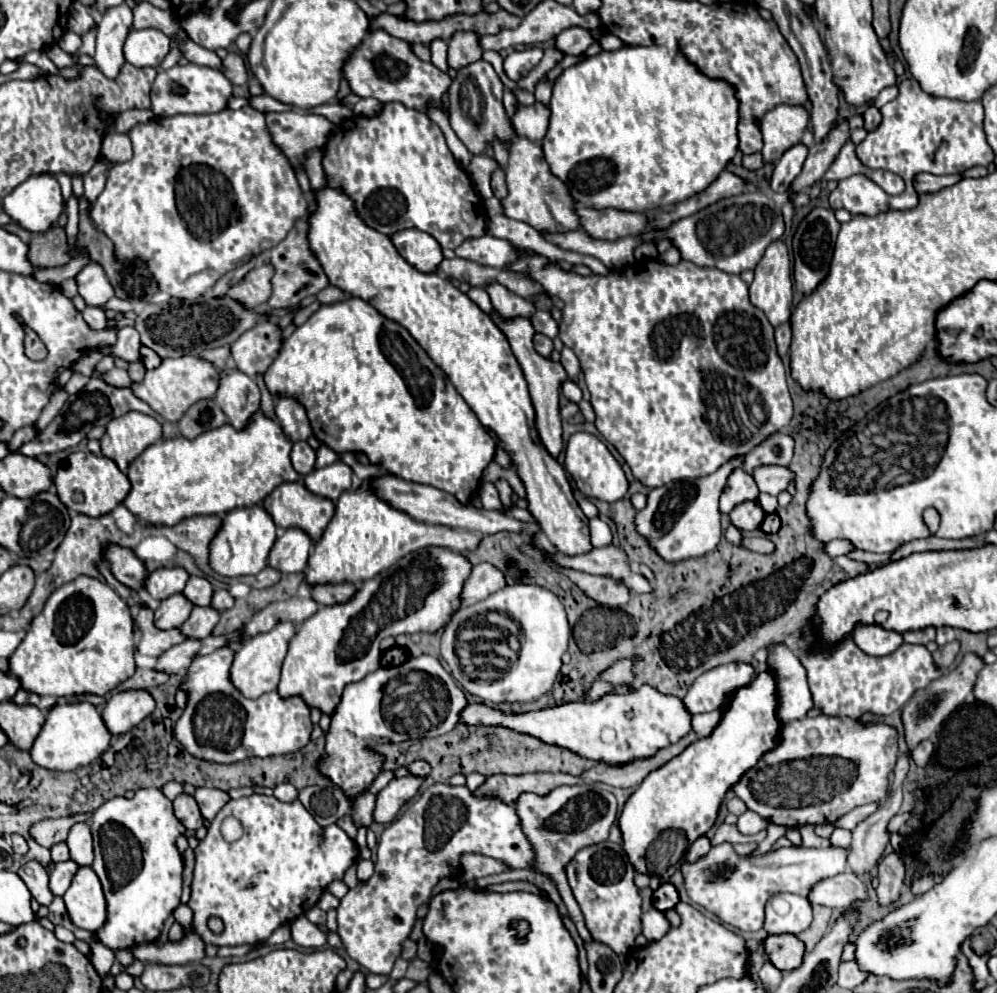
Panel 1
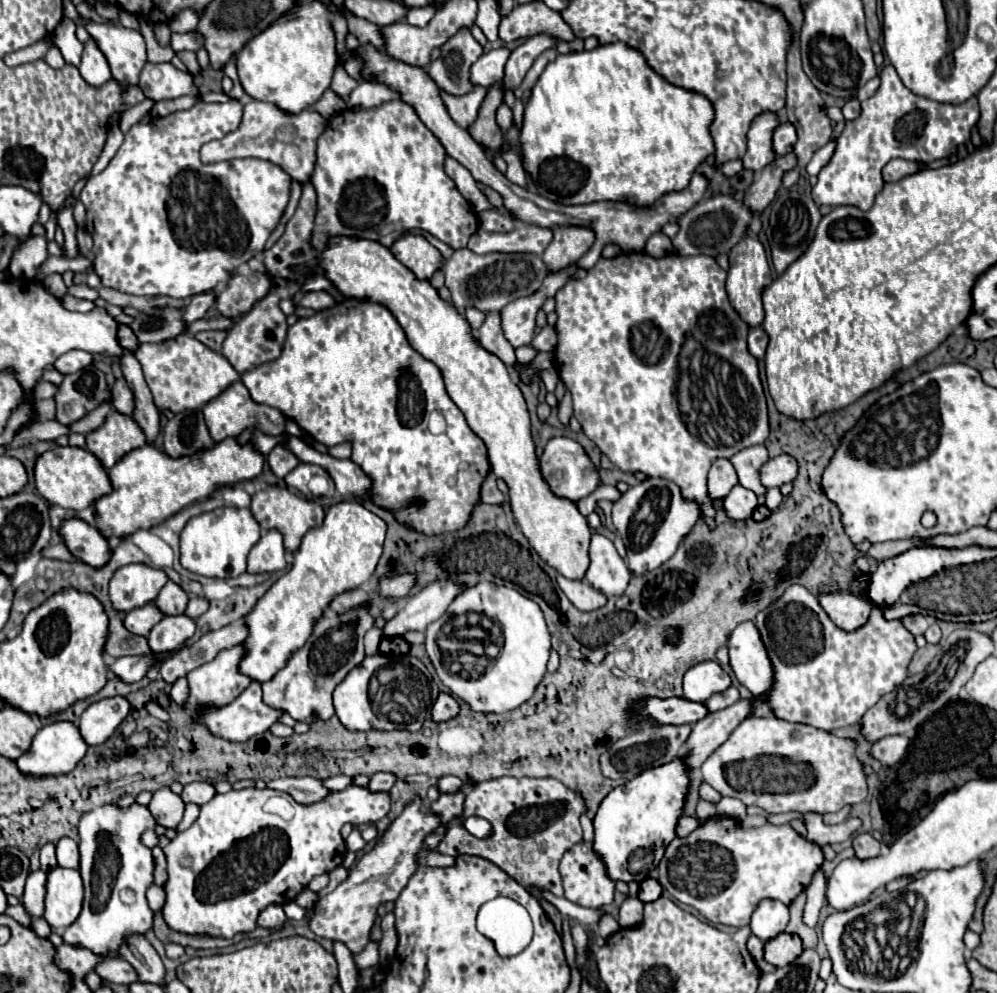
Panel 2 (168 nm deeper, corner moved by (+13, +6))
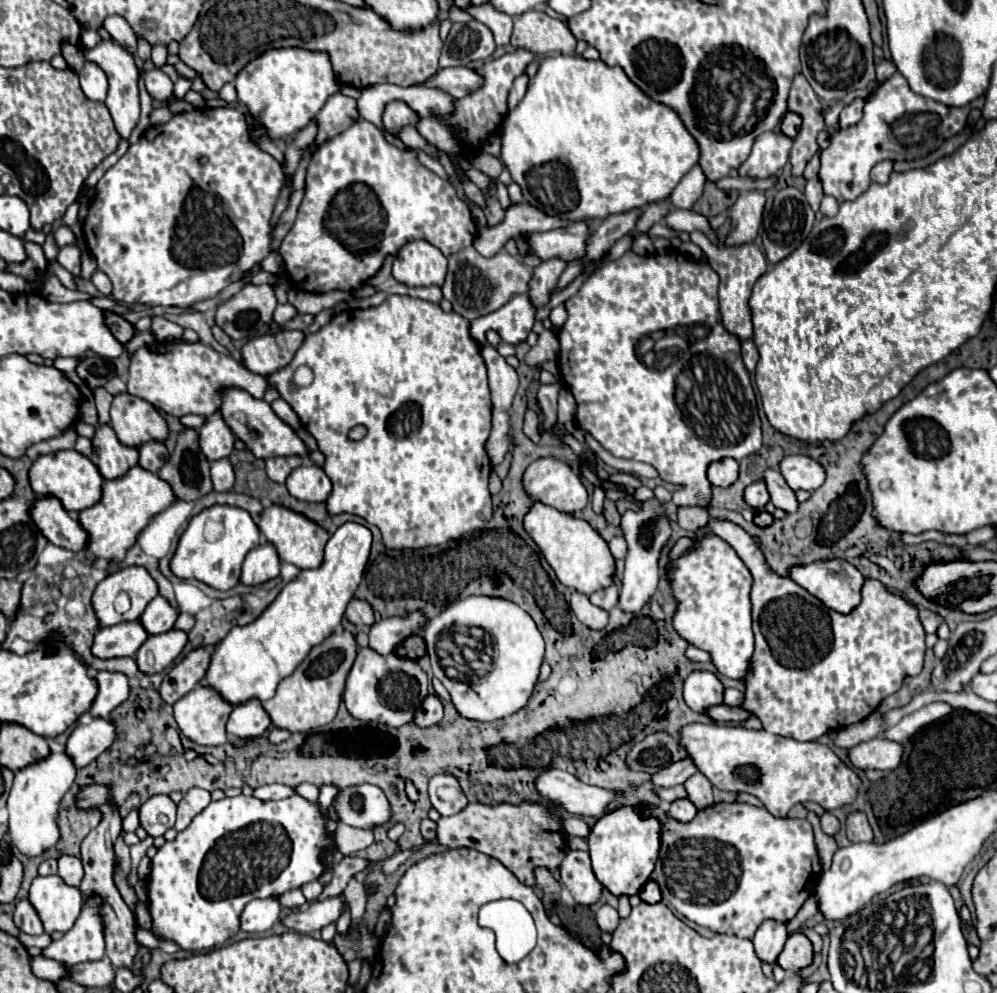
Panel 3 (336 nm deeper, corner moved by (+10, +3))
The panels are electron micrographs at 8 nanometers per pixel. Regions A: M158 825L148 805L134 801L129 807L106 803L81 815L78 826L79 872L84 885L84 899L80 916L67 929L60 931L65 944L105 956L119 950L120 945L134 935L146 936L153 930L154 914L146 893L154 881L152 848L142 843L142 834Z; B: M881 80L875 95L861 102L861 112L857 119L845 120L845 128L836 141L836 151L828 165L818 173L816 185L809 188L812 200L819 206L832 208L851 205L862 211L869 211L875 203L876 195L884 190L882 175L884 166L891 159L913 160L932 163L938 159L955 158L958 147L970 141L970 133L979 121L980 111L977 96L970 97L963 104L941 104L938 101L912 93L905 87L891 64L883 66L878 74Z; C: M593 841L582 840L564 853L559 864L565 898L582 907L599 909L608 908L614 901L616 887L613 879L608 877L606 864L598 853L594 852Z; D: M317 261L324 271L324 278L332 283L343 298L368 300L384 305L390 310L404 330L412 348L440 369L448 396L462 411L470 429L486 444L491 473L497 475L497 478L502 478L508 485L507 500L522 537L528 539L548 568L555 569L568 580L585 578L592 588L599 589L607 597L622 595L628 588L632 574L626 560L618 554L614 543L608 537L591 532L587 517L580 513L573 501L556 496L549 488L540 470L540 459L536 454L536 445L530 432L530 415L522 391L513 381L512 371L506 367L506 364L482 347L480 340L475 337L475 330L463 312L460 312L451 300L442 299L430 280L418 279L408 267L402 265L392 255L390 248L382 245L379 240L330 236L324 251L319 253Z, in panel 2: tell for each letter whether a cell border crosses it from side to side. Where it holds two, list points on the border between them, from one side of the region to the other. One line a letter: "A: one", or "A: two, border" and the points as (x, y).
A: one
B: one
C: one
D: two, border (593, 533), (590, 536), (587, 551), (588, 565), (584, 572), (585, 577)

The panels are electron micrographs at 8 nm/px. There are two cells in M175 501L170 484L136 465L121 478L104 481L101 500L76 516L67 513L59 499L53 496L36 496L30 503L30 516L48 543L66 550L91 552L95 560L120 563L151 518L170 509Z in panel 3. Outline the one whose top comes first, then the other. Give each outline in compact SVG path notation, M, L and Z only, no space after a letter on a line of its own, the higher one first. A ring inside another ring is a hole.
M136 465L121 478L104 481L101 500L76 514L77 522L87 532L85 552L91 552L95 560L120 563L131 546L137 543L139 532L147 527L153 516L171 508L175 496L170 484L157 474Z
M36 496L33 503L30 503L30 516L48 543L71 551L85 549L87 532L81 528L75 516L67 513L59 499Z

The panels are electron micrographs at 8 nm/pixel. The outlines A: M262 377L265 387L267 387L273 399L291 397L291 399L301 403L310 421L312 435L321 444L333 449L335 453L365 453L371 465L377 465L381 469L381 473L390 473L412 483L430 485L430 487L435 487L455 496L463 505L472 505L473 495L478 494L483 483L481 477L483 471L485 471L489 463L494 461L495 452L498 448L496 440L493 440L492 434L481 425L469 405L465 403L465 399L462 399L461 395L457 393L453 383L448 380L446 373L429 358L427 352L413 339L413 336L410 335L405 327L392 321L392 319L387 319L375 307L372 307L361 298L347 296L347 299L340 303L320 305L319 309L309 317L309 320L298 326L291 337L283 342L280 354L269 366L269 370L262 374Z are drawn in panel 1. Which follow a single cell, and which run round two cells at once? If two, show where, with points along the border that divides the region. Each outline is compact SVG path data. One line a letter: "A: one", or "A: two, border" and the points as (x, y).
A: one

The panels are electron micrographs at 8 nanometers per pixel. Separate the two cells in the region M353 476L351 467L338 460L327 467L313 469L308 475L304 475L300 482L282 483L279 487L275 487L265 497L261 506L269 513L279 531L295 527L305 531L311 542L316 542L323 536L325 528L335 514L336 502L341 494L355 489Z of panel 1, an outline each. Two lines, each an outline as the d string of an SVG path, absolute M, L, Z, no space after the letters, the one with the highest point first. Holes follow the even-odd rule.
M338 460L327 467L313 469L303 476L301 482L314 495L325 497L336 504L341 494L355 489L353 476L351 467Z
M301 481L282 483L279 487L275 487L265 497L261 506L269 513L279 531L284 531L292 527L301 529L301 531L305 531L306 535L309 535L311 542L320 540L336 511L336 504L333 501L325 499L325 497L319 497L319 495L314 495L305 488L305 485Z

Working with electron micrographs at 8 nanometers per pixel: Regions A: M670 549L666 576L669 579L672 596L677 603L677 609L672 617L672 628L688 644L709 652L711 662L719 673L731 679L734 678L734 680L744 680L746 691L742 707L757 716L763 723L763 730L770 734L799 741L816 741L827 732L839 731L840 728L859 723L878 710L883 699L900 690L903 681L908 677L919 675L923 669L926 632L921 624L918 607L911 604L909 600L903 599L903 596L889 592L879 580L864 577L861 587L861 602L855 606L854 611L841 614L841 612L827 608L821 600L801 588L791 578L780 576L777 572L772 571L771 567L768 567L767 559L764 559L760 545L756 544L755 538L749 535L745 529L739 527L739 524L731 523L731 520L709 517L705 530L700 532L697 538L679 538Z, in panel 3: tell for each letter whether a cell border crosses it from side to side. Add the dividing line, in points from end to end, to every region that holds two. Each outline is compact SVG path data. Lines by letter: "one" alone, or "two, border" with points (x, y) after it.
A: two, border (705, 530), (722, 537), (733, 548), (752, 576), (749, 601), (754, 644), (744, 679)

